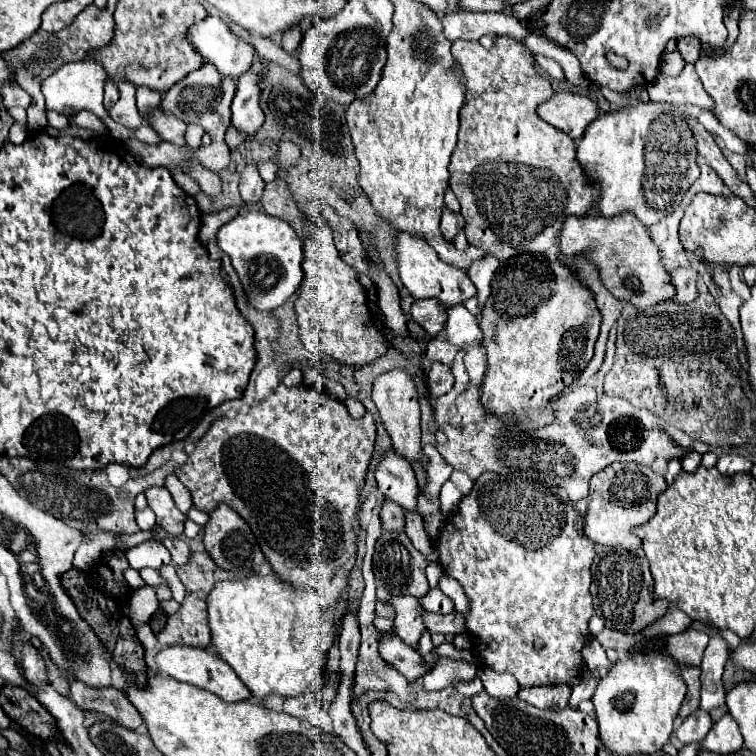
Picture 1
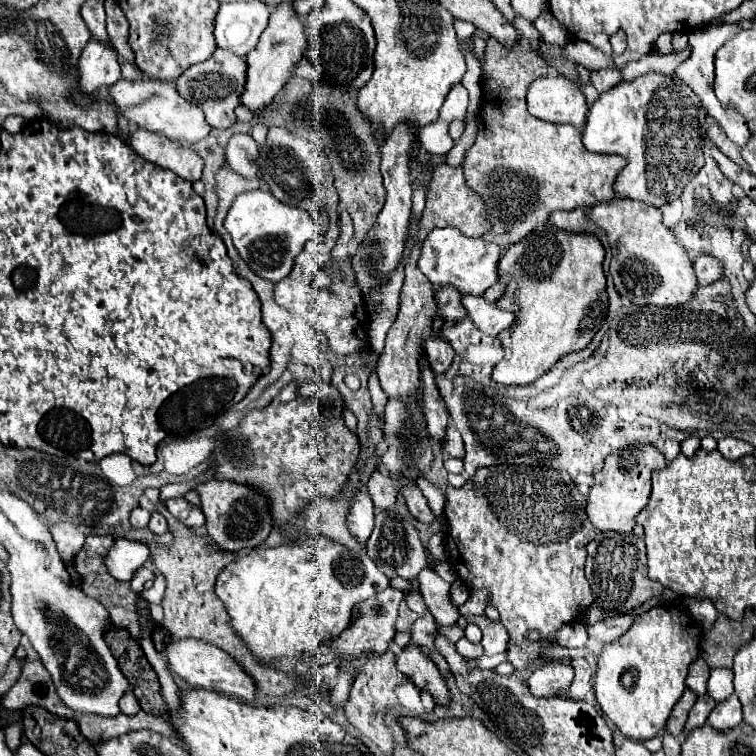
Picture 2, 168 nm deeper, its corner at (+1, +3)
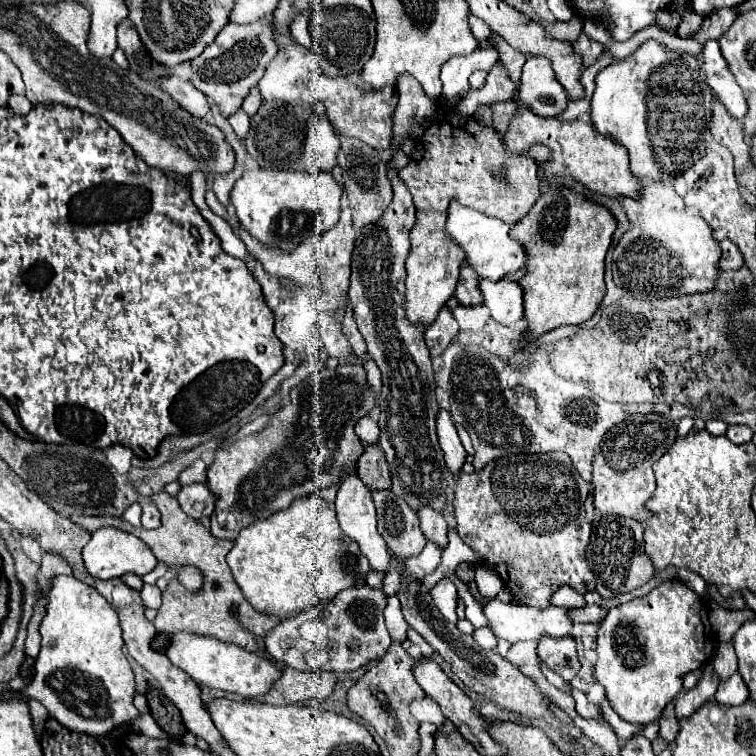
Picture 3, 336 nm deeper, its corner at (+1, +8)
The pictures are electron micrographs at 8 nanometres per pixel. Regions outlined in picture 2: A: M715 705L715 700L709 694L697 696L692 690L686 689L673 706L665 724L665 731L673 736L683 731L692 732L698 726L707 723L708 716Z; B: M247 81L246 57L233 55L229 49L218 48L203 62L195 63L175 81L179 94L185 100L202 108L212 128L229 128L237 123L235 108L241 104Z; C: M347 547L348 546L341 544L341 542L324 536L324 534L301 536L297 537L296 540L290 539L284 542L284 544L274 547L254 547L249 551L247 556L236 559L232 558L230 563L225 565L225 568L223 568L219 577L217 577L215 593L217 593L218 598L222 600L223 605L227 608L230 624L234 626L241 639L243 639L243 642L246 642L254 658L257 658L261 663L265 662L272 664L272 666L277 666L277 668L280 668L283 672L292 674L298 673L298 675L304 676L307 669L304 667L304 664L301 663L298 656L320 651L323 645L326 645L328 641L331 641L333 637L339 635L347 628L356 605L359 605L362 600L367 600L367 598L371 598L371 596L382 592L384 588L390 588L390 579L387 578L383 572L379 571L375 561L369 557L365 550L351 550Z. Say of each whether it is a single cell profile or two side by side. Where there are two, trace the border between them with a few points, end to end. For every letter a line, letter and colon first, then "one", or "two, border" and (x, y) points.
A: two, border (698, 696), (688, 711), (684, 721), (684, 730)
B: one
C: one

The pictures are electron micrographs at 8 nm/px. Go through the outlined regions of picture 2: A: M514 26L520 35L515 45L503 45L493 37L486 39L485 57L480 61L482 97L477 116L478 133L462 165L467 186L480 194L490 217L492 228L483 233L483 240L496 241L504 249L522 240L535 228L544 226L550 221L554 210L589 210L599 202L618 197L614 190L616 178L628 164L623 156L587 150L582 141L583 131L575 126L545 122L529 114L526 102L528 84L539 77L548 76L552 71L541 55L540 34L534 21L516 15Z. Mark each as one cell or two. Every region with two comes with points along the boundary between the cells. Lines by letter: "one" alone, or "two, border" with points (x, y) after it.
A: one

